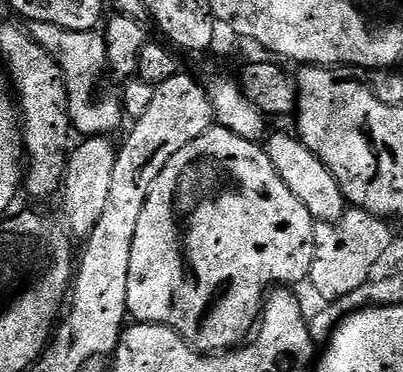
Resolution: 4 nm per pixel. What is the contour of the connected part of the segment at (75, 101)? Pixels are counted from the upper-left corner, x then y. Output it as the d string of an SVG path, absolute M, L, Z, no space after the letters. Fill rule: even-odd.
M42 22L32 23L28 27L30 36L57 61L57 66L61 70L61 75L65 81L65 87L69 93L69 124L74 131L77 130L85 138L95 138L98 136L113 136L113 133L121 126L121 106L113 98L97 98L97 85L101 82L101 77L106 77L106 44L104 33L100 29L84 30L75 32L74 30L64 30L51 24Z

